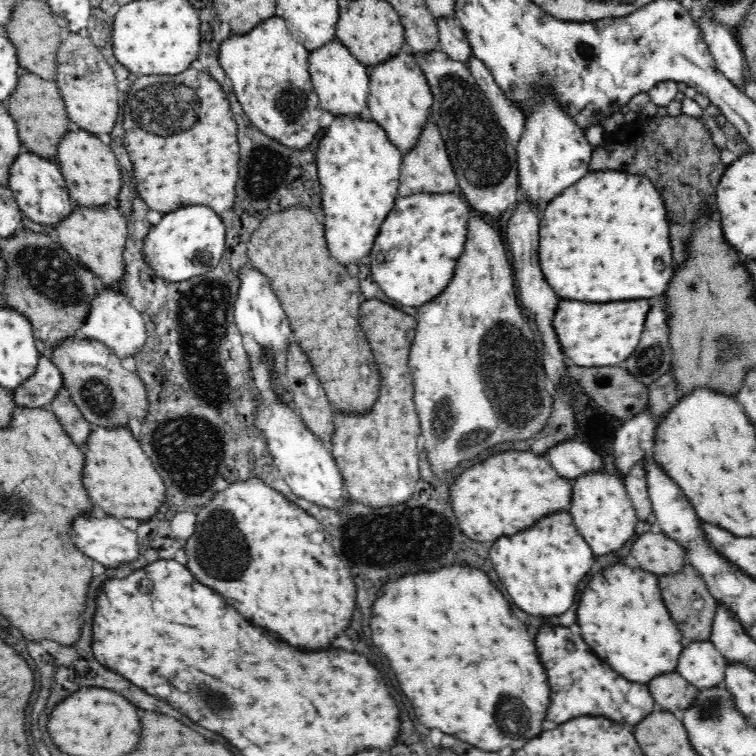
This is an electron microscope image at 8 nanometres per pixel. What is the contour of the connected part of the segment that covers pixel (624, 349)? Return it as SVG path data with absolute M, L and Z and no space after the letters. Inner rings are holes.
M562 300L556 310L554 328L564 348L564 354L572 358L578 366L584 368L614 367L614 364L621 366L620 362L630 358L630 354L636 350L648 312L650 312L650 300L608 302L608 304Z

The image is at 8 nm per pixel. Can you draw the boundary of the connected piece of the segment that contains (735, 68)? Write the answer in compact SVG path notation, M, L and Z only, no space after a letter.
M706 18L698 23L703 33L709 53L714 57L717 69L738 89L743 90L747 77L745 58L739 42L732 38L732 33L716 25L716 21L706 21Z

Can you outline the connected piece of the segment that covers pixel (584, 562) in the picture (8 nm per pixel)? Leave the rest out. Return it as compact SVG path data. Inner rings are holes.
M570 514L548 516L522 534L496 540L490 560L512 602L534 618L554 618L568 612L576 602L578 584L594 564L594 556L572 526Z

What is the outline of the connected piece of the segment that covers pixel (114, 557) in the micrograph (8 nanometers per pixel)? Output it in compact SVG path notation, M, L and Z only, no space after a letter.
M95 509L90 516L76 520L74 530L72 530L72 540L76 542L78 550L82 550L82 554L100 562L106 568L118 568L118 566L132 564L140 556L140 543L136 532L122 527L116 519L118 518L103 514Z

